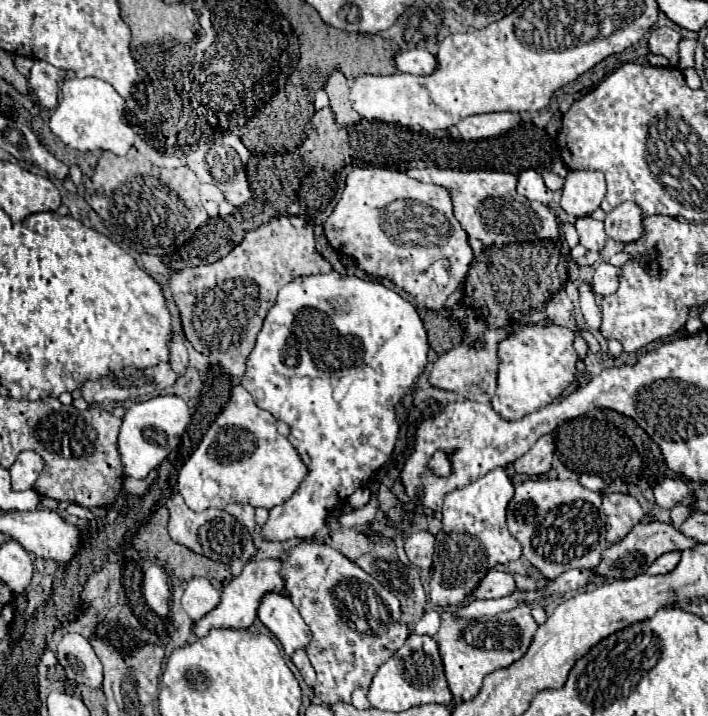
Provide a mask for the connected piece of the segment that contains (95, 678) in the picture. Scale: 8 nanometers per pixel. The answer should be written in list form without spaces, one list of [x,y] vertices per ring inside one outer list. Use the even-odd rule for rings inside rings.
[[[68,633],[62,637],[56,647],[56,659],[70,681],[84,683],[94,689],[102,687],[102,663],[90,641],[80,633]]]

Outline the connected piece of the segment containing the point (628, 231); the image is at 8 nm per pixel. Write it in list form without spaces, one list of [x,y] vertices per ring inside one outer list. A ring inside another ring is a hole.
[[[622,203],[614,211],[606,213],[604,219],[606,235],[620,243],[636,241],[642,235],[642,209],[634,203]]]

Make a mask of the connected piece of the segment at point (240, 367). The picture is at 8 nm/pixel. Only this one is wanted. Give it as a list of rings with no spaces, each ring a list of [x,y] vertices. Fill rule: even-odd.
[[[276,217],[268,225],[248,231],[242,243],[220,261],[176,271],[170,277],[170,289],[182,315],[186,339],[194,349],[214,357],[226,373],[242,377],[256,335],[268,309],[276,303],[280,287],[302,275],[330,271],[330,263],[316,251],[312,227],[296,229],[288,217]]]

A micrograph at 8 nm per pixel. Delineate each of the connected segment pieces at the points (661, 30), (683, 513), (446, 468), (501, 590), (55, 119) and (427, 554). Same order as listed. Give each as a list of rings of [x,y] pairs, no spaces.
[[[658,27],[650,33],[650,39],[648,39],[648,47],[650,47],[650,53],[654,55],[664,55],[668,57],[670,65],[672,67],[678,67],[678,43],[680,43],[680,33],[670,29],[670,27]]]
[[[676,505],[674,509],[672,509],[672,521],[674,521],[674,525],[682,525],[688,517],[690,517],[691,507],[688,505]]]
[[[436,451],[434,457],[428,461],[428,469],[430,469],[434,475],[438,475],[438,477],[450,475],[450,459],[448,459],[448,453]]]
[[[492,569],[484,579],[482,585],[474,591],[472,599],[496,599],[496,597],[506,597],[516,589],[514,577],[510,573],[502,573]]]
[[[66,79],[62,85],[62,99],[50,117],[50,129],[72,149],[108,149],[116,155],[126,155],[134,145],[134,131],[124,118],[124,105],[118,91],[102,79]]]
[[[414,531],[404,539],[404,549],[412,565],[420,569],[430,567],[434,553],[434,535],[428,531]]]

